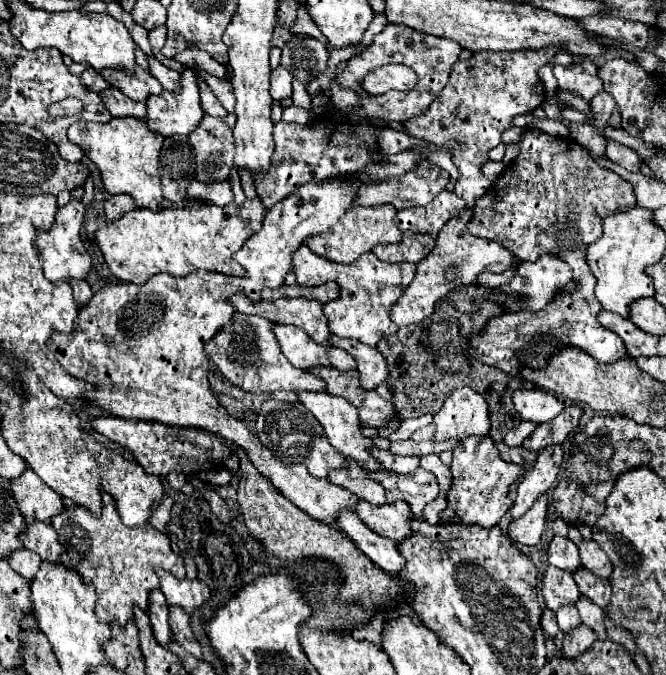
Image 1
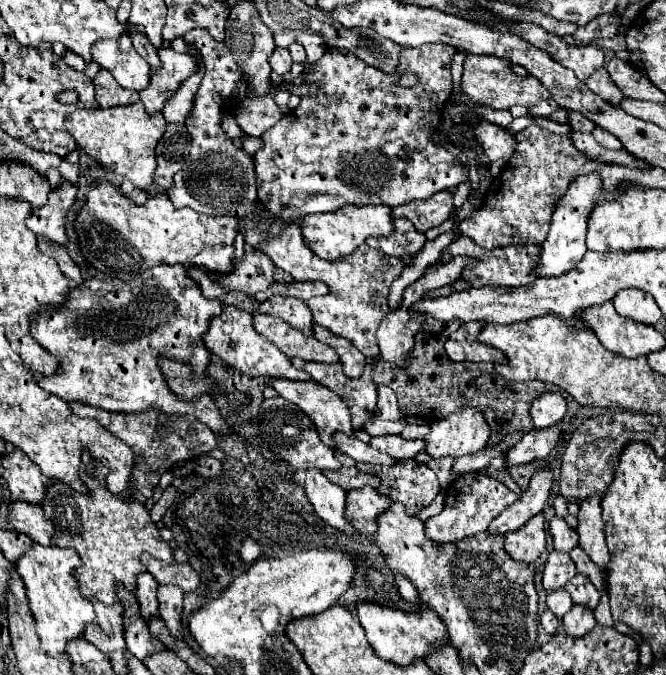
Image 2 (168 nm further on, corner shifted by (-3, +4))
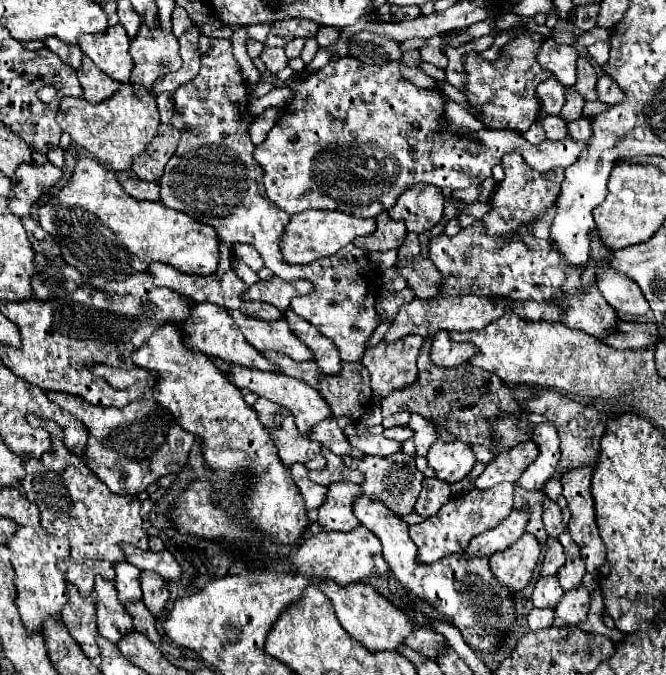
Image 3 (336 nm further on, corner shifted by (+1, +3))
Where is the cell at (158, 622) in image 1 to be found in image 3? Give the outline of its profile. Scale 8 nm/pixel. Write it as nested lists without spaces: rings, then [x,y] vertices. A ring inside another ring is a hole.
[[[119,561],[113,565],[115,569],[115,589],[121,603],[141,601],[141,585],[139,585],[139,569],[127,561]]]

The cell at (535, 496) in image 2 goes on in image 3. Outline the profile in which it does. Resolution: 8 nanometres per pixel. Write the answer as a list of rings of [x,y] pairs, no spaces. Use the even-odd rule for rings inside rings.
[[[511,511],[511,515],[495,529],[481,533],[479,537],[471,539],[469,549],[465,551],[465,557],[479,557],[479,555],[495,555],[501,553],[505,549],[509,549],[523,533],[525,533],[525,525],[529,521],[529,513],[527,511]]]

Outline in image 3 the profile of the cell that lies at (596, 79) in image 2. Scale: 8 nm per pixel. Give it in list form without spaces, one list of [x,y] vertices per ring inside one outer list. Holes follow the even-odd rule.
[[[579,57],[579,61],[577,61],[577,83],[575,83],[575,89],[583,95],[583,99],[595,101],[597,99],[595,83],[597,83],[597,71],[595,71],[595,67],[585,57]]]

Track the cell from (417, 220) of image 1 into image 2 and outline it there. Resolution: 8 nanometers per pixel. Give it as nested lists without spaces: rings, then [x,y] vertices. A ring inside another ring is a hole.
[[[443,190],[427,200],[413,200],[393,208],[393,218],[407,218],[419,232],[441,226],[453,212],[453,192]]]

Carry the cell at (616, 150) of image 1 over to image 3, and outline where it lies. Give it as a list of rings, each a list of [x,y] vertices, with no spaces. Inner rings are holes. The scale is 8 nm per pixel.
[[[583,117],[579,121],[571,121],[567,123],[567,131],[569,131],[569,137],[577,141],[587,141],[591,137],[591,121]]]

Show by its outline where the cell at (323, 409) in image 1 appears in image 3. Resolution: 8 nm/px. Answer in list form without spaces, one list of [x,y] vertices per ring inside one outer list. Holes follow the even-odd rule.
[[[231,365],[231,369],[225,373],[225,377],[227,377],[233,385],[237,385],[239,389],[251,391],[251,393],[255,393],[255,395],[259,395],[259,397],[265,397],[265,399],[269,399],[269,401],[273,401],[273,403],[279,403],[281,407],[287,407],[287,409],[293,413],[293,417],[295,417],[295,427],[297,427],[299,433],[303,433],[305,437],[309,437],[309,429],[311,429],[315,423],[319,423],[319,421],[323,421],[325,417],[331,415],[327,403],[323,403],[323,397],[321,397],[313,387],[309,387],[309,385],[303,383],[303,381],[291,379],[291,377],[283,375],[283,373],[257,371],[257,369],[247,369],[247,367],[241,367],[241,365],[239,365],[239,367],[237,367],[237,365]]]

